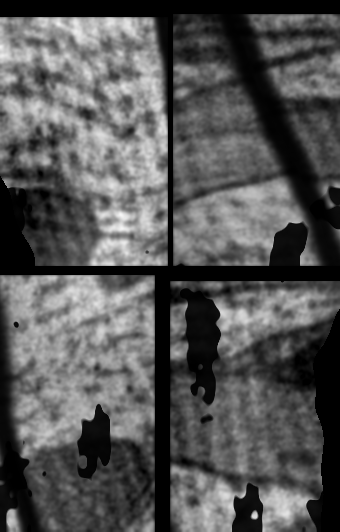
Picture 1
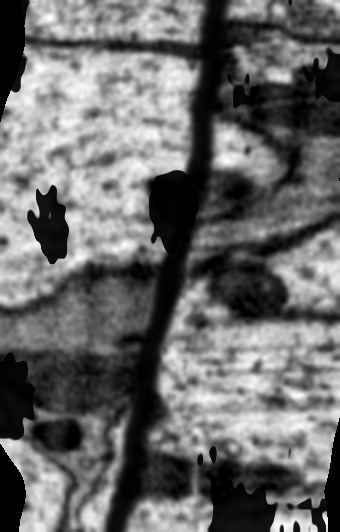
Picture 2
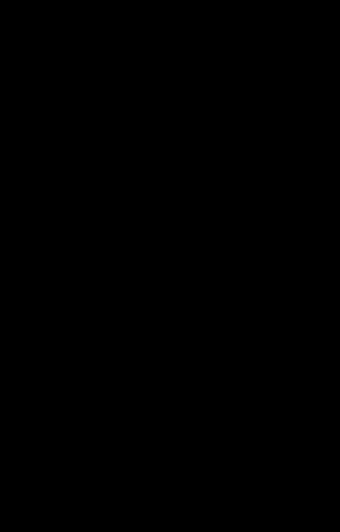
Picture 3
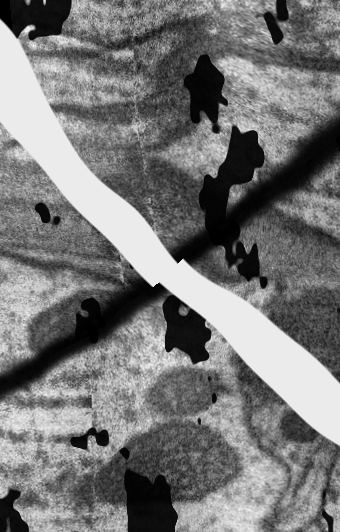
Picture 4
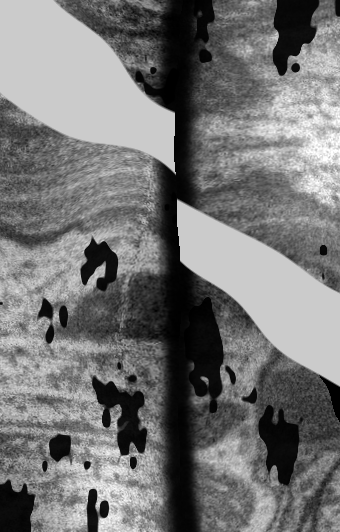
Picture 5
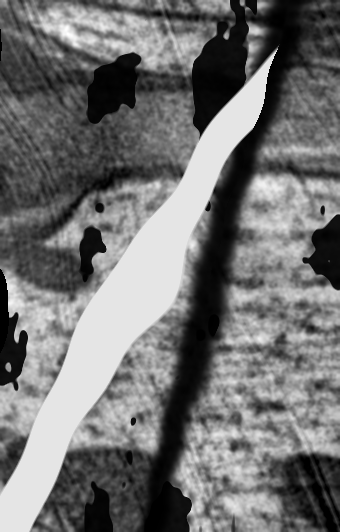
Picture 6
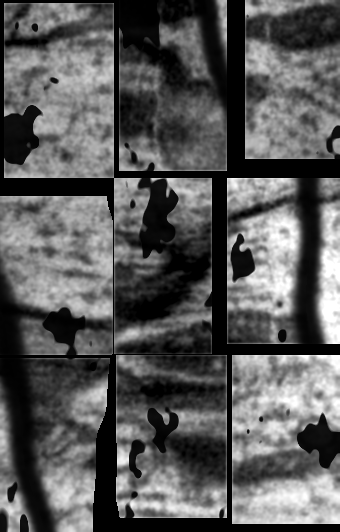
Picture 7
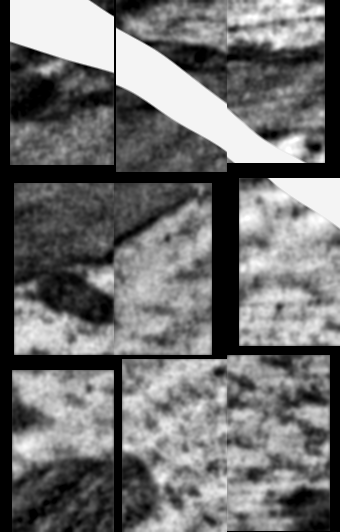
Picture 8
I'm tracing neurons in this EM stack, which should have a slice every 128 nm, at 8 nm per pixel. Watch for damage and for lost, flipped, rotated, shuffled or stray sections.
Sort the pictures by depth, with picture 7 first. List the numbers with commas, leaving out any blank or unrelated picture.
7, 2, 4, 5, 8, 6, 1

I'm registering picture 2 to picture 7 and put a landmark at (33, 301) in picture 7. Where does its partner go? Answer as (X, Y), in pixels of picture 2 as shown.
(64, 288)

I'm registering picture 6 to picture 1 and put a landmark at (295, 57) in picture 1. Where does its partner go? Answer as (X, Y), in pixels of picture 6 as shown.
(192, 25)

